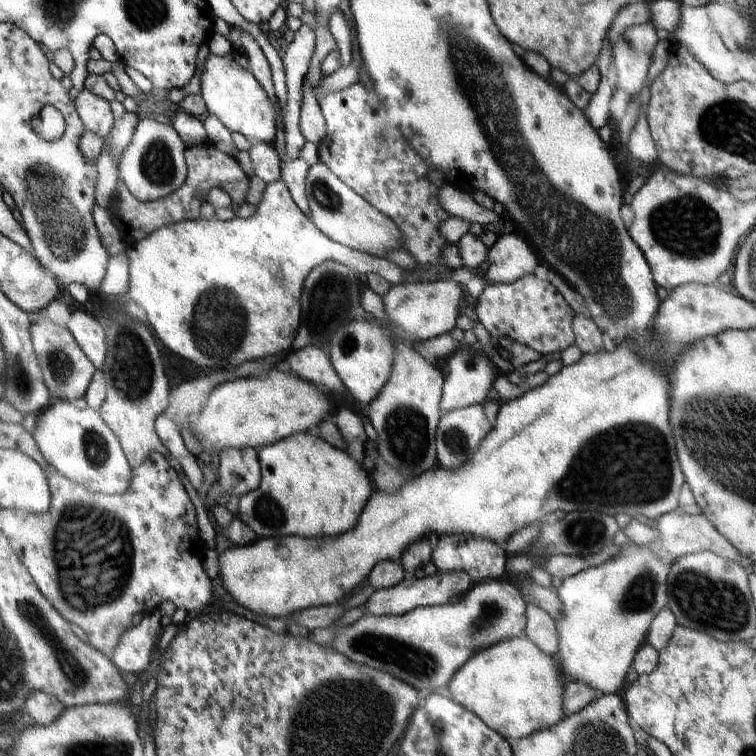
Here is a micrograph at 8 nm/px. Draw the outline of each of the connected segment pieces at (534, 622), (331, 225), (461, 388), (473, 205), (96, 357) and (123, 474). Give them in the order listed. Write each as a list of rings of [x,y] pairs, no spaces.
[[[522,591],[521,595],[526,605],[526,635],[546,655],[556,659],[559,649],[558,629],[555,620],[537,604],[527,599],[527,594]]]
[[[322,161],[308,169],[305,191],[312,222],[330,240],[375,257],[384,256],[388,250],[401,248],[396,223],[346,186]]]
[[[476,341],[474,344],[468,345],[463,342],[459,349],[451,357],[448,357],[448,376],[443,382],[443,391],[439,402],[441,412],[484,404],[485,397],[497,377],[495,369],[498,370],[487,357],[481,343]]]
[[[440,183],[437,197],[441,207],[448,212],[450,217],[458,217],[469,223],[490,224],[496,222],[499,217],[493,210],[484,208],[478,204],[470,193],[461,191],[450,184]]]
[[[80,310],[71,312],[72,317],[66,328],[84,351],[88,360],[92,362],[96,370],[100,371],[104,366],[108,350],[104,327],[99,321],[99,316],[86,314]]]
[[[56,400],[55,404],[40,412],[36,416],[36,420],[36,426],[31,435],[42,453],[44,465],[53,466],[66,478],[95,493],[119,495],[130,488],[133,470],[122,450],[120,441],[112,429],[102,420],[97,410],[92,407],[80,409],[71,401]]]

